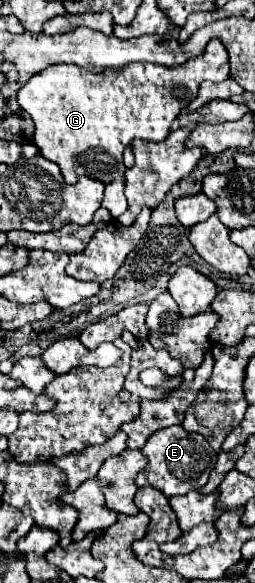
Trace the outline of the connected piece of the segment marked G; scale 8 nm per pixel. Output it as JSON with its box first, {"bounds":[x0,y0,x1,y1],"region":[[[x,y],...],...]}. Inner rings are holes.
{"bounds":[18,40,228,218],"region":[[[210,40],[206,50],[190,58],[188,62],[164,68],[164,66],[152,66],[148,62],[132,62],[124,66],[120,72],[104,70],[100,74],[88,72],[76,64],[56,64],[48,66],[40,74],[32,76],[20,90],[18,90],[18,104],[24,112],[30,114],[30,118],[36,124],[34,132],[34,144],[40,148],[40,154],[54,164],[60,166],[60,172],[64,176],[66,184],[76,182],[80,176],[90,176],[106,186],[106,194],[102,200],[102,206],[112,212],[112,218],[118,218],[126,210],[126,198],[124,198],[124,162],[122,154],[124,148],[130,146],[130,142],[136,138],[152,142],[164,142],[168,134],[172,132],[172,124],[178,118],[180,110],[190,104],[190,100],[196,98],[196,90],[200,82],[212,80],[222,82],[228,78],[228,54],[220,40]]]}

